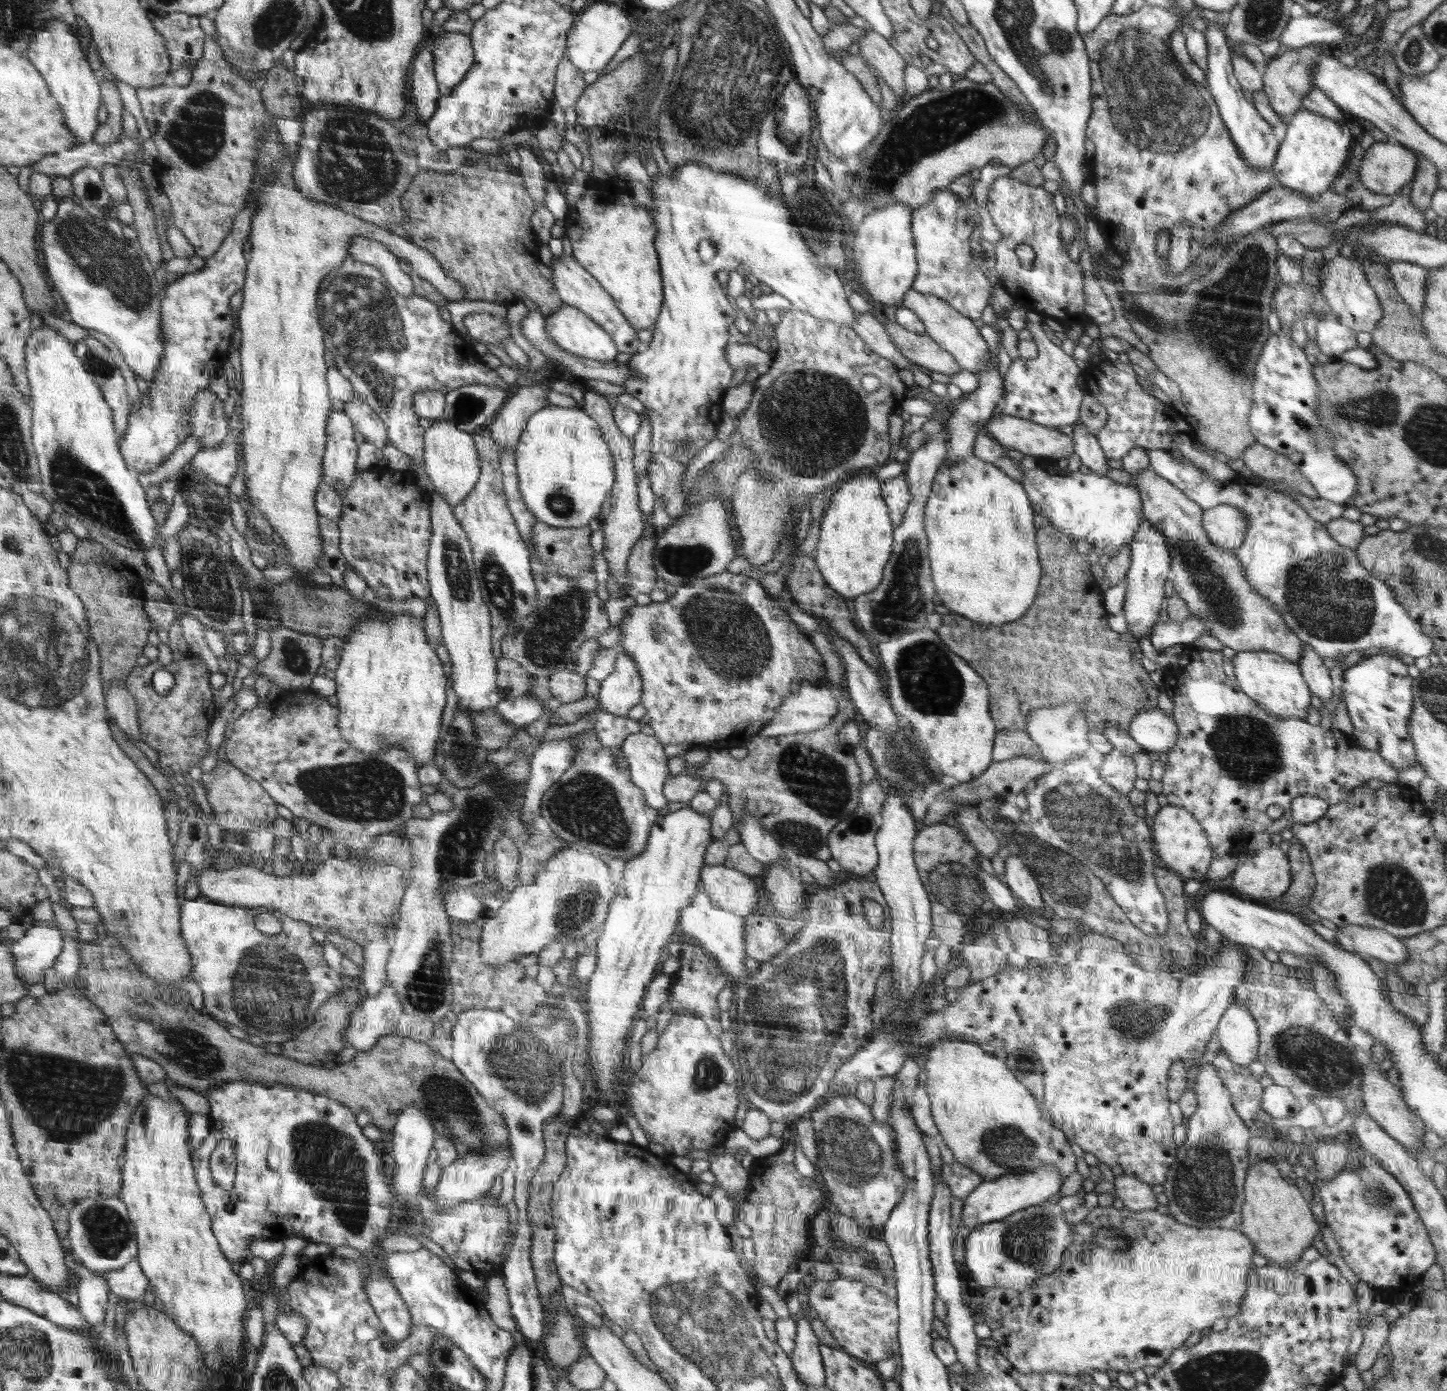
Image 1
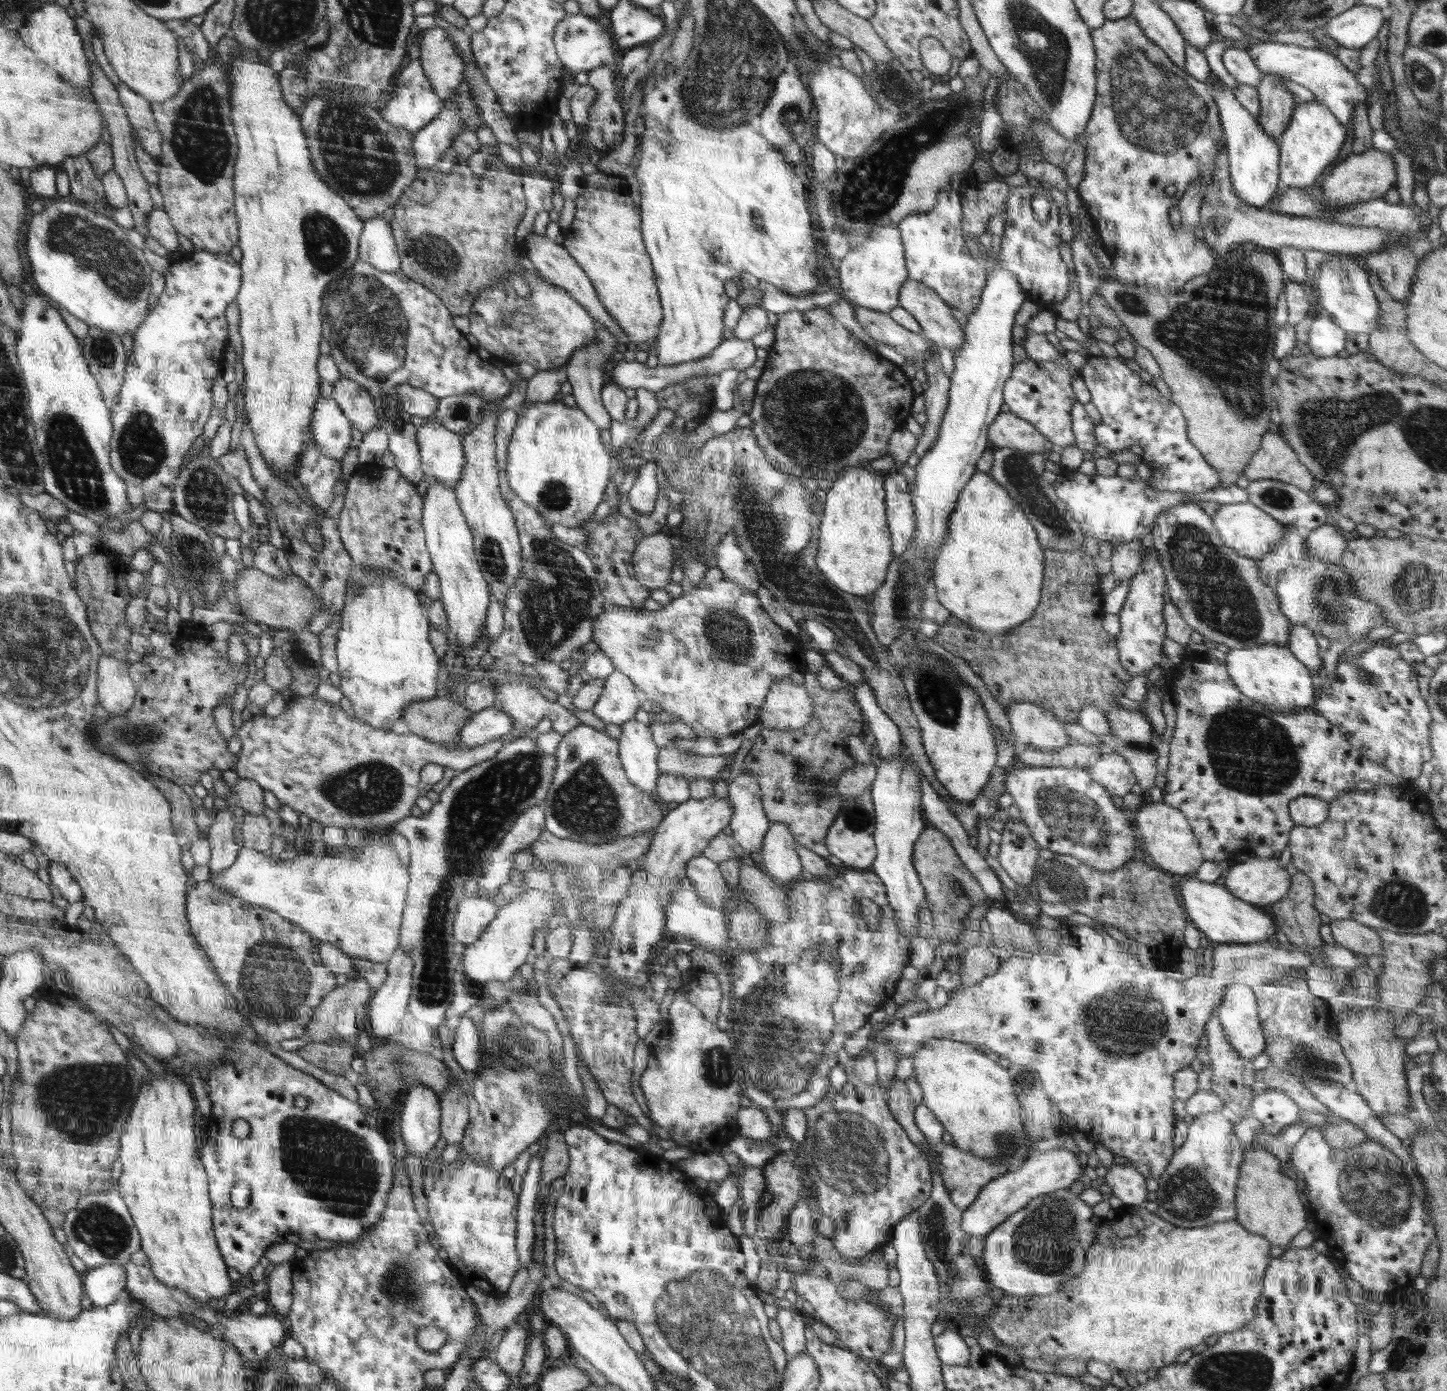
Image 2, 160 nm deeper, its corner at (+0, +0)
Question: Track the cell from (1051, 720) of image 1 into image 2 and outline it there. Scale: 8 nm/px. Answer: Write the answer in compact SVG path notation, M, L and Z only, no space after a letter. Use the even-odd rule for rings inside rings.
M1020 701L1005 708L1015 740L1037 749L1057 749L1070 743L1063 721L1036 703Z

